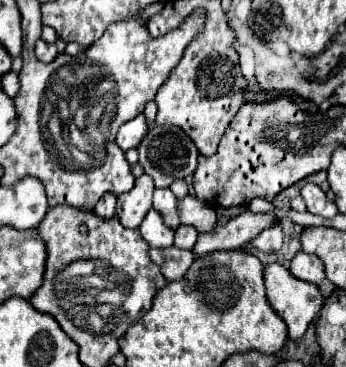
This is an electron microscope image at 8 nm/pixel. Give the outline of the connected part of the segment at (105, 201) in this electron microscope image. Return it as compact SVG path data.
M105 193L101 199L99 199L99 203L95 205L95 213L99 215L99 217L103 217L103 219L111 219L113 215L115 215L115 203L117 203L117 197L113 195L113 193Z

